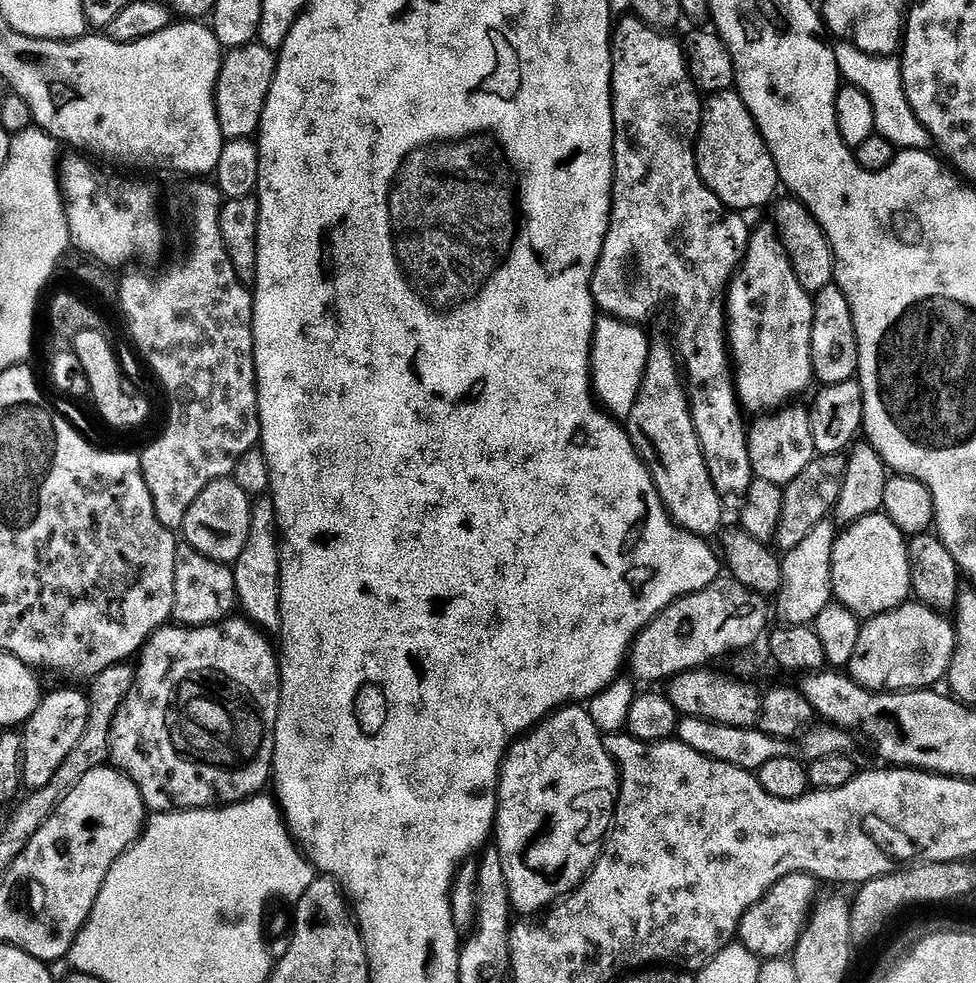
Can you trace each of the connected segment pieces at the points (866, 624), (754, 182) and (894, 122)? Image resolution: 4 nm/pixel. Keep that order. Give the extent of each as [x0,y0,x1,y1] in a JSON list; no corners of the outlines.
[[846,606,956,693],[694,90,781,209],[834,42,933,150]]

